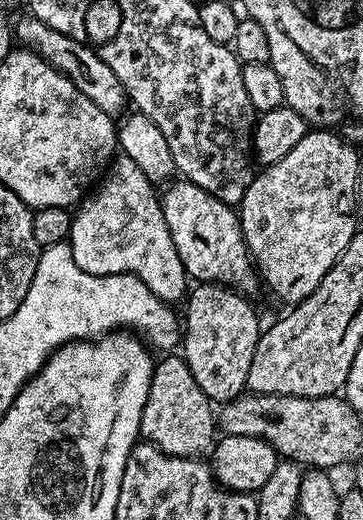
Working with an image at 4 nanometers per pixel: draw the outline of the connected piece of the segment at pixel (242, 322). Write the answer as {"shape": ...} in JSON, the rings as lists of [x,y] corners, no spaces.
{"shape":[[[204,282],[196,285],[186,295],[187,318],[185,314],[185,321],[181,326],[181,357],[189,364],[189,372],[193,372],[193,380],[197,380],[198,386],[203,390],[208,392],[214,392],[214,390],[243,392],[247,390],[249,367],[252,365],[253,352],[256,351],[261,333],[259,318],[255,315],[254,308],[251,307],[251,301],[250,297],[240,294],[230,286],[221,286],[218,282]]]}

